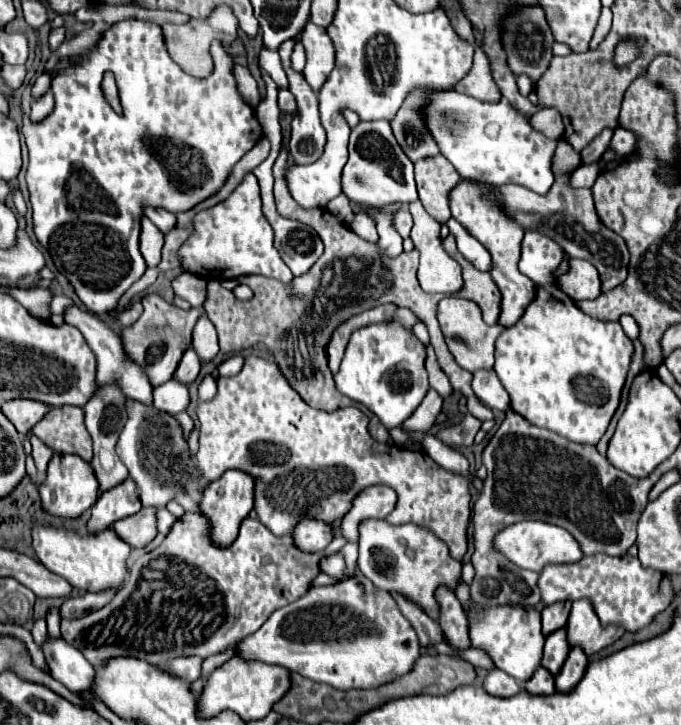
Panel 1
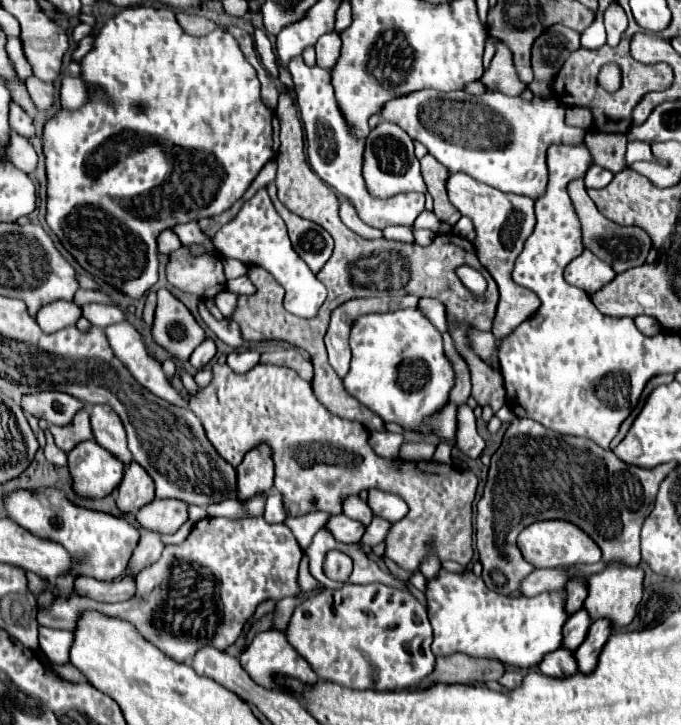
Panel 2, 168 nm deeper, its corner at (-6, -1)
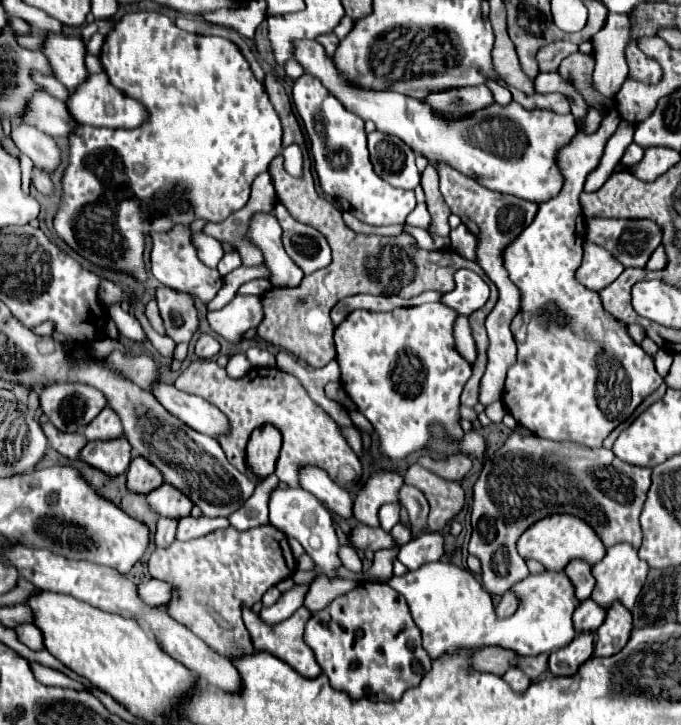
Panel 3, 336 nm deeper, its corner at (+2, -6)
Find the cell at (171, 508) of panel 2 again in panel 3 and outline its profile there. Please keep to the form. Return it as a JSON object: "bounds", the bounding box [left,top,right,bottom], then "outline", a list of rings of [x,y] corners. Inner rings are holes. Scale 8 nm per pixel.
{"bounds":[147,484,193,520],"outline":[[[163,484],[163,486],[155,488],[151,494],[147,494],[147,504],[155,514],[173,516],[173,520],[189,516],[191,508],[193,508],[191,500],[169,484]]]}

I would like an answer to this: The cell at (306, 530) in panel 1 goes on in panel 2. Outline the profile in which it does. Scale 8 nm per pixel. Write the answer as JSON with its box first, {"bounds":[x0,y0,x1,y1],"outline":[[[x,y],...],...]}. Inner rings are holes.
{"bounds":[327,515,365,543],"outline":[[[335,515],[333,519],[327,521],[329,531],[335,535],[337,541],[341,543],[359,543],[363,533],[365,533],[365,525],[359,521],[353,521],[345,515]]]}

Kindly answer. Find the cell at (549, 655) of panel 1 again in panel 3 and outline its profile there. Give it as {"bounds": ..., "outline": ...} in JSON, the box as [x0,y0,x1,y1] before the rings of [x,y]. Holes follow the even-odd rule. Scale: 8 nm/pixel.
{"bounds":[573,600,605,632],"outline":[[[585,600],[577,606],[573,614],[573,626],[577,632],[595,632],[605,620],[605,610],[593,600]]]}

